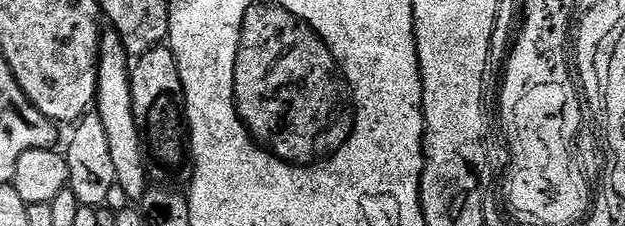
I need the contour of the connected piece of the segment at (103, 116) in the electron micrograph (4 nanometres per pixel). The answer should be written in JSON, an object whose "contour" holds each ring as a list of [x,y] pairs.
{"contour":[[[110,28],[103,33],[98,49],[98,93],[96,113],[104,124],[104,136],[108,136],[108,149],[112,165],[116,167],[116,185],[128,192],[131,200],[140,200],[148,189],[146,161],[140,148],[140,132],[136,128],[136,116],[132,112],[130,91],[131,59],[128,57],[118,31]]]}

